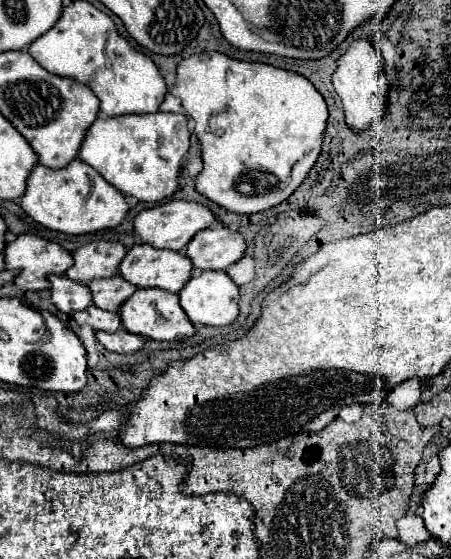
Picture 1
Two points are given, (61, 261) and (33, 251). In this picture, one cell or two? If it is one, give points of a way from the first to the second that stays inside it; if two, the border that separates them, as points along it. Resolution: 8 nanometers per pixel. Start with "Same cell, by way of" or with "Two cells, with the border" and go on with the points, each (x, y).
Same cell, by way of (31, 257)

